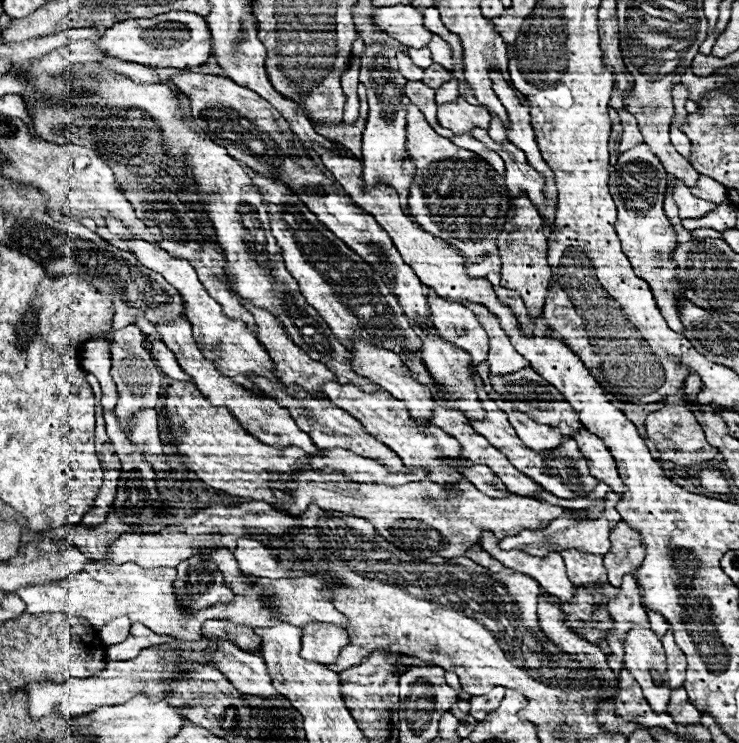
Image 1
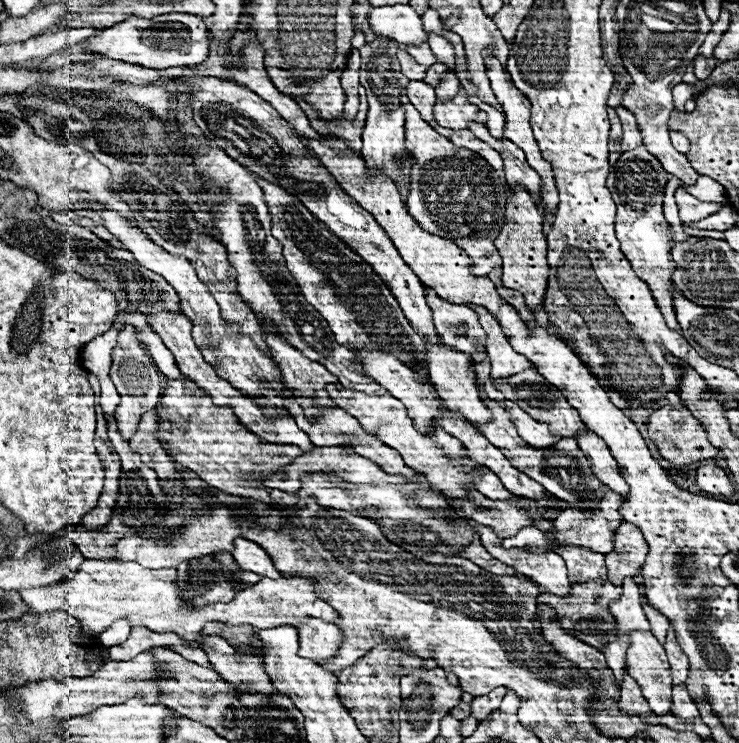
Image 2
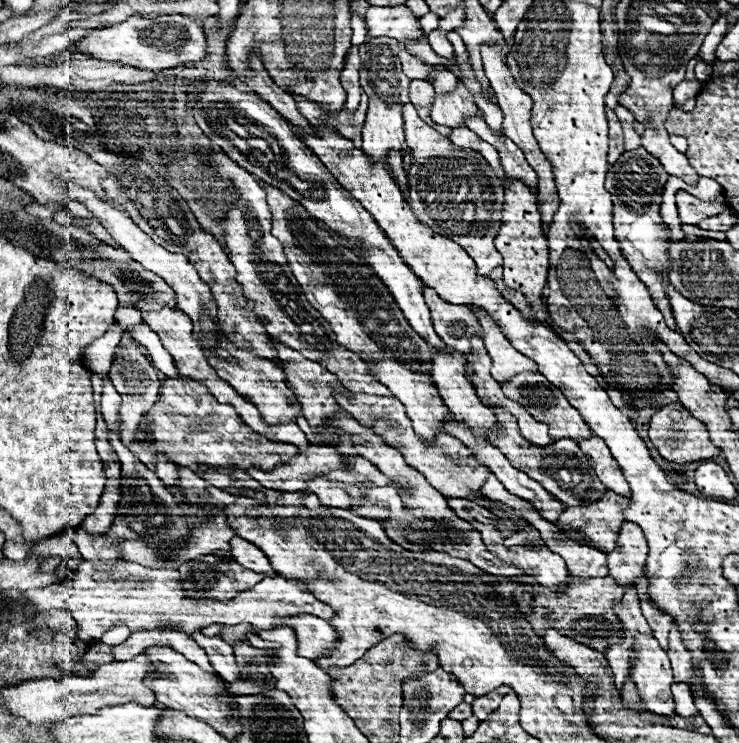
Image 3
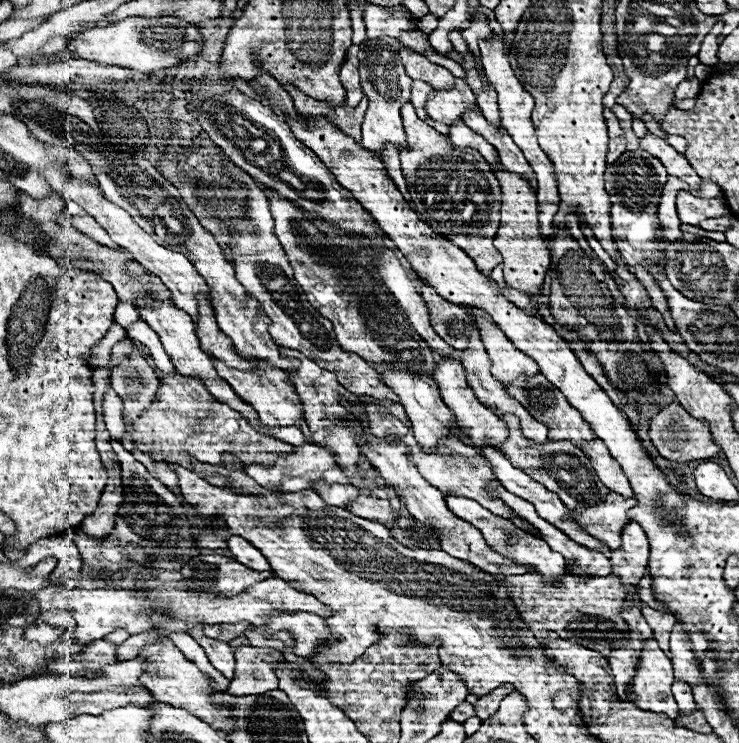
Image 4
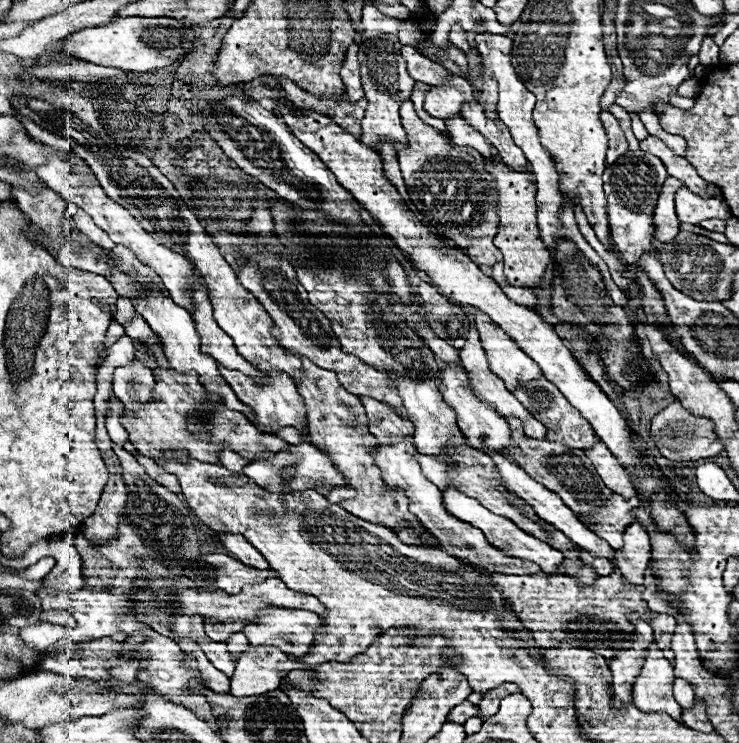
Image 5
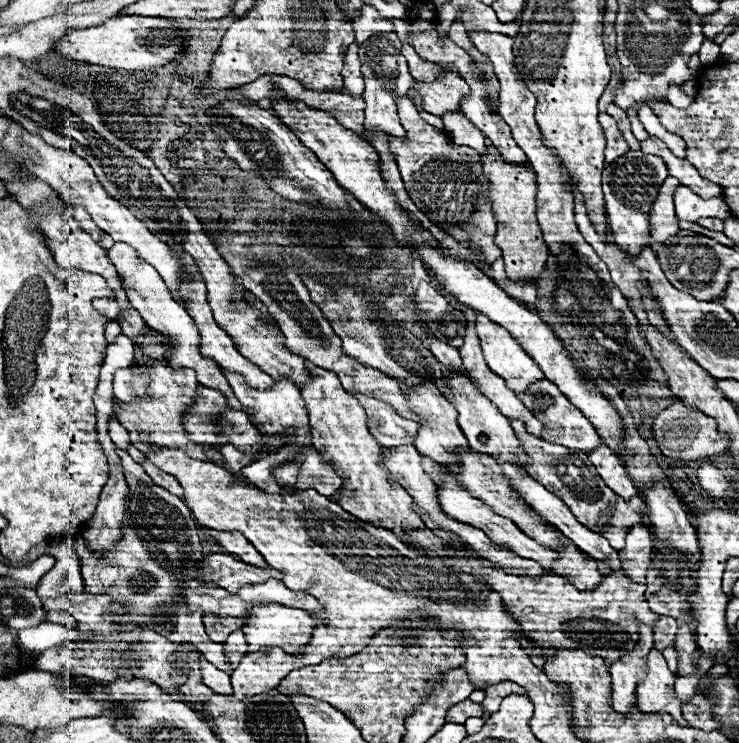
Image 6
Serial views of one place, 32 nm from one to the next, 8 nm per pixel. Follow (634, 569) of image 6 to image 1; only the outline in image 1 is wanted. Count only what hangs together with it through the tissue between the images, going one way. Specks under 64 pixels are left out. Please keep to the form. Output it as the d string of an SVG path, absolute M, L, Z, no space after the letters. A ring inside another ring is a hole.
M618 522L610 530L610 542L612 546L610 552L606 552L604 556L604 568L608 574L608 582L612 586L620 586L622 576L634 574L634 568L638 568L636 564L642 562L644 548L640 544L638 532L630 530L626 522Z

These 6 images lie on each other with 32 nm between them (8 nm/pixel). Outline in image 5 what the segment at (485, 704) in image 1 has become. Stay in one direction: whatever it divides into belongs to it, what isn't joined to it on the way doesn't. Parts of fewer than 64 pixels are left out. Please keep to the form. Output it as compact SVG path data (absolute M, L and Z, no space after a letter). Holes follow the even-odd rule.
M502 684L498 688L492 688L490 692L486 692L482 696L482 700L476 704L478 706L478 712L480 712L480 718L486 720L488 716L492 716L494 712L498 712L498 706L500 706L500 700L508 694L514 694L514 692L520 692L518 688L514 688L514 684Z

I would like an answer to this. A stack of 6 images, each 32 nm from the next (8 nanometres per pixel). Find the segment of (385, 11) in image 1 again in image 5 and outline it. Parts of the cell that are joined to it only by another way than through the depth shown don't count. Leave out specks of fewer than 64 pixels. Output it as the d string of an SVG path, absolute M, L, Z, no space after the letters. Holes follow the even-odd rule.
M370 2L362 8L362 30L364 30L364 38L376 38L380 34L394 34L394 36L398 36L398 28L404 22L408 22L408 20L384 16Z

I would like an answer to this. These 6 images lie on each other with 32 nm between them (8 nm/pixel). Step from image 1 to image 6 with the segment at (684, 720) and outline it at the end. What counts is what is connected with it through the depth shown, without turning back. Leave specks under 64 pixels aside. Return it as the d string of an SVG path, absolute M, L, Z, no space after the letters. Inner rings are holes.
M676 678L674 692L682 704L688 704L696 692L696 678Z

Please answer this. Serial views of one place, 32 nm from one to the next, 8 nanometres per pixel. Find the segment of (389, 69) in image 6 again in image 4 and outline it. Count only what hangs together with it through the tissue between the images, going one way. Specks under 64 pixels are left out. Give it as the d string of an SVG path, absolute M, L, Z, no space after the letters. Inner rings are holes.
M382 36L378 40L366 40L360 44L360 82L362 90L368 96L370 104L366 110L366 118L362 124L362 146L372 152L374 156L382 156L384 148L390 144L394 148L404 148L406 146L406 134L402 128L402 118L400 118L400 108L410 100L410 86L412 78L406 76L404 64L398 56L402 44L390 36Z

